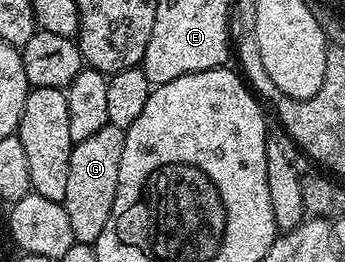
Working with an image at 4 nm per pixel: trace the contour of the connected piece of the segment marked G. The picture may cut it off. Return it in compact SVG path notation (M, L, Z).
M110 123L99 133L87 137L87 141L73 144L71 165L67 165L67 197L64 204L71 220L71 233L75 243L96 244L107 217L111 217L111 205L115 205L115 193L119 189L119 161L123 161L123 145L126 128Z

